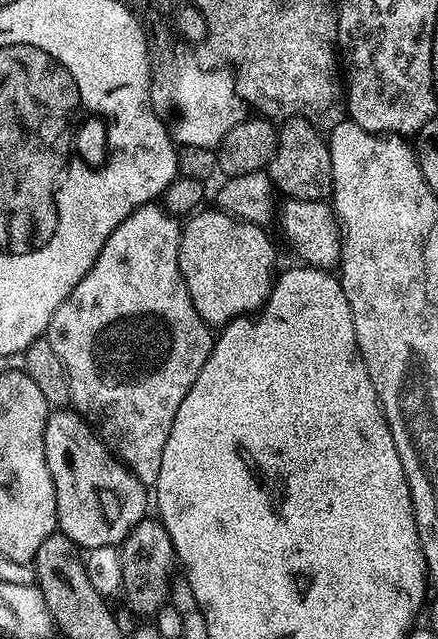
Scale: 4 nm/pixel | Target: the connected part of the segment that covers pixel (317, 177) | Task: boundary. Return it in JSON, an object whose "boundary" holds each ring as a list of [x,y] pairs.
{"boundary":[[[291,117],[279,126],[274,159],[266,172],[285,198],[328,201],[332,196],[332,164],[325,134],[301,117]]]}

